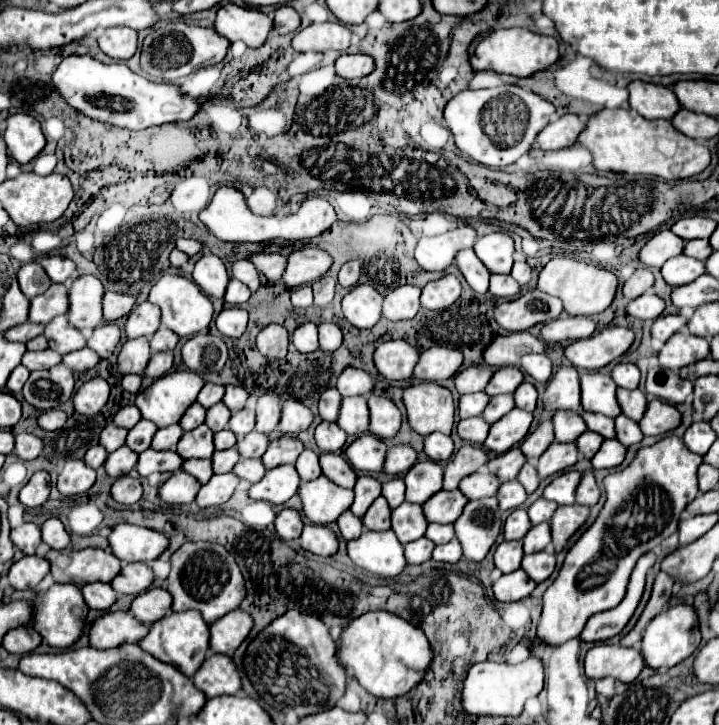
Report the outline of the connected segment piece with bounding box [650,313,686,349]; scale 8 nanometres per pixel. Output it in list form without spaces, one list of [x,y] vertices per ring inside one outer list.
[[[662,315],[652,323],[650,335],[652,335],[652,347],[662,347],[676,331],[680,331],[686,325],[686,319],[682,315]]]

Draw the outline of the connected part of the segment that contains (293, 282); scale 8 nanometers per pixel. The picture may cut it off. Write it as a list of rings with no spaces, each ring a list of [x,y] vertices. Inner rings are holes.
[[[302,247],[288,255],[288,265],[282,273],[282,283],[288,287],[308,285],[320,279],[332,265],[332,257],[318,247]]]

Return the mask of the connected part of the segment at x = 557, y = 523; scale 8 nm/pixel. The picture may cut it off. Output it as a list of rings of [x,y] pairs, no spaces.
[[[564,505],[558,507],[554,517],[550,519],[550,529],[552,529],[552,545],[556,551],[560,551],[566,541],[570,539],[570,535],[588,519],[590,509],[584,505]]]

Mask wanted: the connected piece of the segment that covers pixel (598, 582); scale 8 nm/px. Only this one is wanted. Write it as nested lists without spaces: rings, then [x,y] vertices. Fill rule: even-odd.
[[[666,435],[650,447],[638,449],[634,461],[622,471],[604,477],[606,501],[596,521],[568,549],[562,569],[544,593],[544,609],[536,629],[536,641],[558,647],[580,635],[590,615],[616,607],[628,585],[628,577],[640,555],[652,551],[662,539],[678,529],[682,509],[698,495],[696,469],[702,457],[686,449],[676,435]],[[618,511],[626,511],[626,521],[618,521]]]

